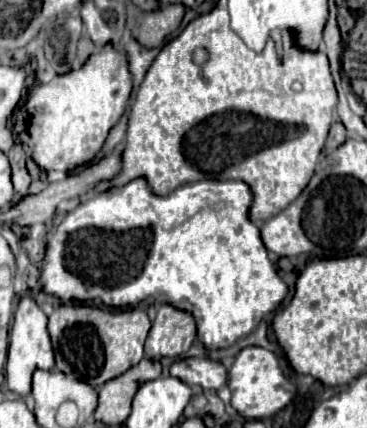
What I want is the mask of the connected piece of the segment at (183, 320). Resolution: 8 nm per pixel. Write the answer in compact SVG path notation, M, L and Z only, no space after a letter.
M161 306L157 318L149 330L145 352L153 358L169 356L175 358L189 350L197 336L197 326L191 314L173 306Z

